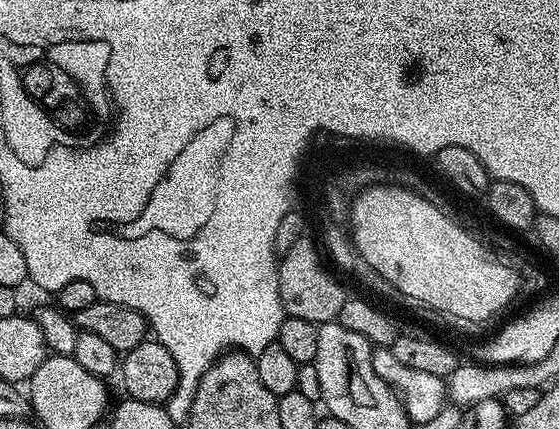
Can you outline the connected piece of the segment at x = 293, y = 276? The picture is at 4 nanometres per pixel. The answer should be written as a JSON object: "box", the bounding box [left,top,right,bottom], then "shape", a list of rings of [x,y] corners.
{"box":[278,235,348,323],"shape":[[[303,235],[296,243],[292,243],[292,247],[288,247],[288,251],[281,254],[278,261],[278,282],[280,283],[280,299],[285,316],[295,317],[296,319],[308,319],[315,323],[325,323],[337,318],[340,307],[344,307],[348,296],[347,290],[342,290],[342,285],[322,266],[323,254],[320,252],[319,246],[309,241],[309,236]]]}

